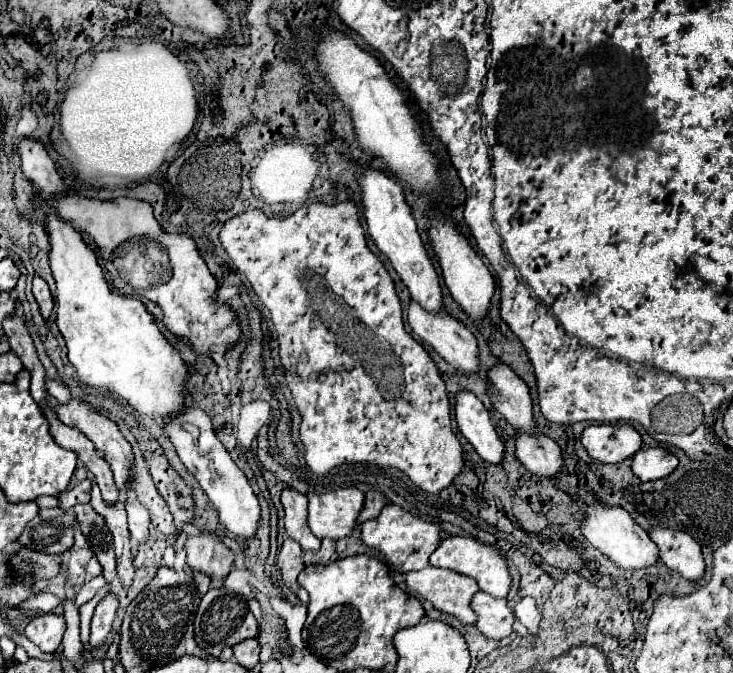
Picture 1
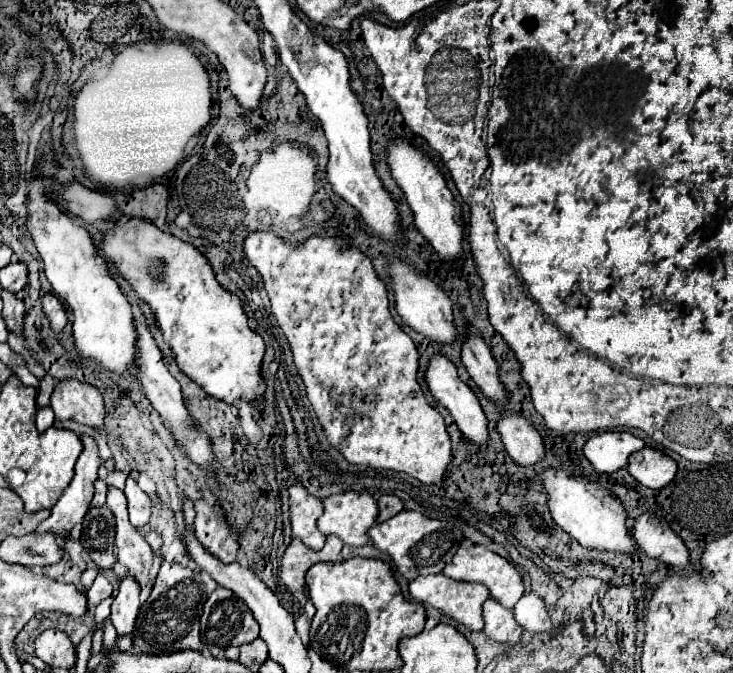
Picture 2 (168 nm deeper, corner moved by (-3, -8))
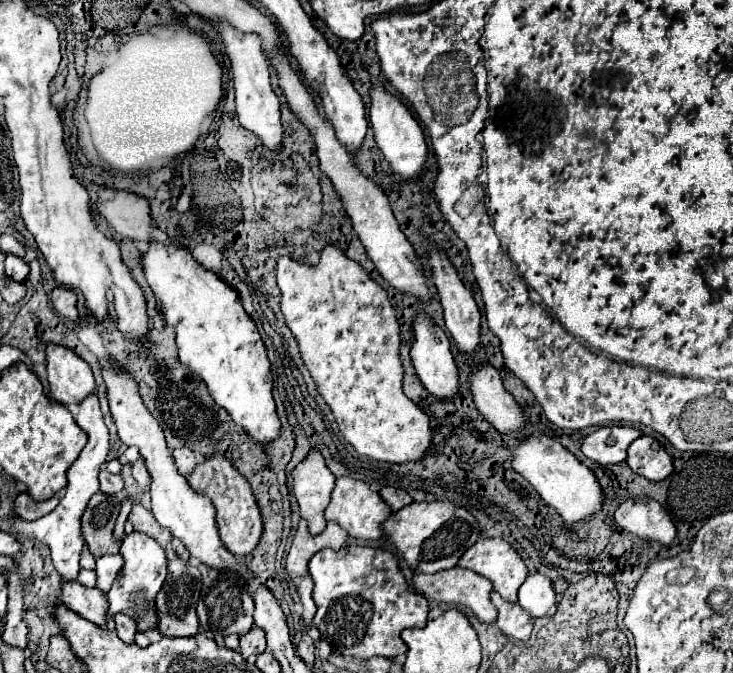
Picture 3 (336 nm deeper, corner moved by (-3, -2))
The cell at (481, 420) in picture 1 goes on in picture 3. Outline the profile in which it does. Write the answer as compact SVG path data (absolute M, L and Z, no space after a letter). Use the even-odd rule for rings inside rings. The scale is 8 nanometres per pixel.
M419 313L413 321L413 331L415 331L415 343L411 347L411 359L417 371L417 377L421 379L421 383L425 385L425 389L439 397L439 399L455 399L459 397L459 369L455 365L453 353L449 349L449 339L445 337L445 333L425 315Z

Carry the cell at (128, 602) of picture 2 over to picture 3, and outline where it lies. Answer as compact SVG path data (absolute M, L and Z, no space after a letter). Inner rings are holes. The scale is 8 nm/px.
M119 613L119 615L115 615L113 619L115 619L115 631L117 631L117 635L119 635L123 641L131 643L133 637L135 637L135 633L137 633L137 623L135 623L135 619L129 617L129 615L125 615L125 613Z

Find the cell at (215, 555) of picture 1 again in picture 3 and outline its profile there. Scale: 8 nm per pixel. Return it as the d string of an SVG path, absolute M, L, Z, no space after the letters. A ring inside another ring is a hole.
M211 457L207 459L203 465L195 467L195 471L189 477L189 485L209 497L215 505L215 521L217 521L217 529L219 529L219 537L223 541L223 545L235 555L235 557L245 557L247 553L251 553L261 537L263 531L263 523L261 523L261 515L259 515L259 507L255 503L255 497L251 493L251 487L247 483L247 479L243 475L239 475L231 461L227 461L225 457Z

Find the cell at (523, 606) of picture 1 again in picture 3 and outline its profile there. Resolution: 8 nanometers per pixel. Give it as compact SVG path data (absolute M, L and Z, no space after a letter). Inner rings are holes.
M535 573L529 575L527 581L519 587L517 601L533 619L551 617L555 613L555 591L551 579Z

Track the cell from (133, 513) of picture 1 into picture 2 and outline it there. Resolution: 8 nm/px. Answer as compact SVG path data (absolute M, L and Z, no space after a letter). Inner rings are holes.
M131 477L127 479L125 495L129 501L129 519L133 527L141 529L149 521L149 515L151 515L151 505L153 505L151 497L145 491L141 491L141 487Z

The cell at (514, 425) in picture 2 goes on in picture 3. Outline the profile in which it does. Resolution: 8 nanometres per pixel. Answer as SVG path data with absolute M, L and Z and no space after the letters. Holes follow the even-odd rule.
M491 365L473 369L471 393L479 413L503 435L519 433L525 437L525 415L517 401L507 393L499 371Z

